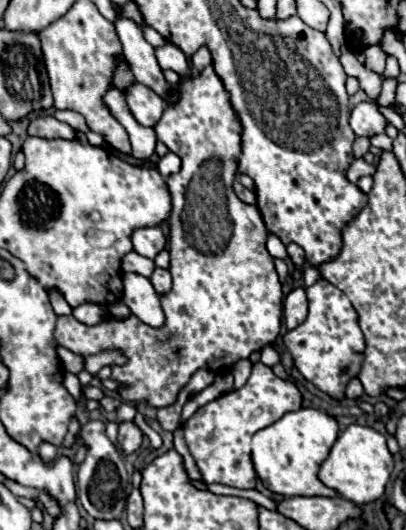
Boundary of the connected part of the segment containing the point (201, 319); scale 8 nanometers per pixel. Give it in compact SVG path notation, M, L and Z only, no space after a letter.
M170 42L162 48L156 48L155 56L162 69L174 70L180 76L180 82L176 86L178 100L166 104L166 110L154 128L158 140L162 140L168 150L182 160L180 172L166 178L172 194L172 216L168 224L170 274L174 282L172 290L160 296L166 324L162 328L150 328L138 322L136 316L130 316L124 322L108 318L96 326L86 326L82 322L74 322L74 316L60 316L56 324L56 340L60 346L82 356L116 348L122 350L128 356L128 364L112 366L112 378L124 384L118 390L120 396L124 400L146 400L148 404L160 408L176 400L180 388L188 384L190 376L198 368L206 368L216 374L226 372L240 358L248 358L252 352L262 350L276 340L282 322L282 284L274 268L274 258L266 250L268 232L264 232L264 220L260 218L260 212L256 210L256 206L244 204L232 190L232 182L238 174L242 124L230 104L220 76L214 72L212 64L206 66L200 74L192 74L184 52Z

